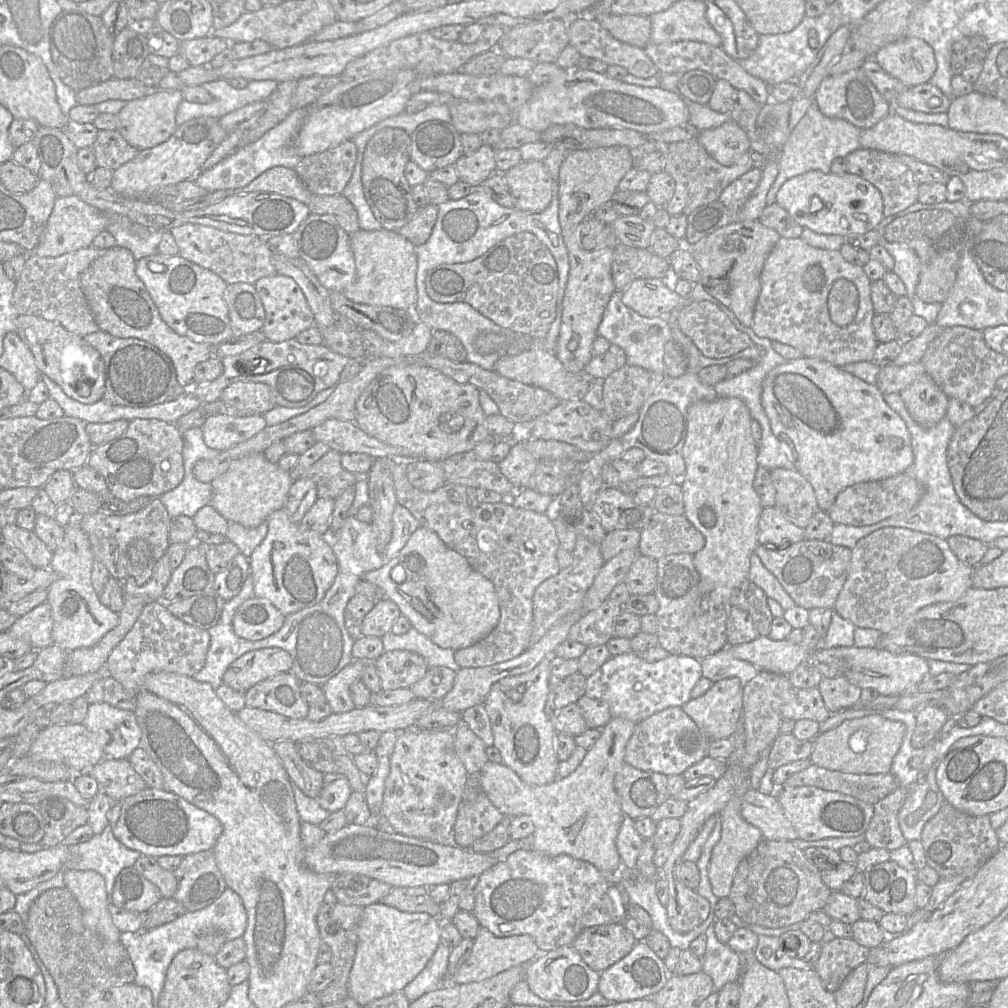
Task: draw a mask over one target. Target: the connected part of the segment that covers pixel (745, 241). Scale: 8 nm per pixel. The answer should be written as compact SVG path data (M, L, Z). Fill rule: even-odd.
M758 220L725 225L689 247L701 273L704 289L752 329L755 306L761 290L760 276L764 263L780 240L774 230Z

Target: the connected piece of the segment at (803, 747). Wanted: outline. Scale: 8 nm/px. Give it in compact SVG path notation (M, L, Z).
M792 733L780 734L772 745L768 768L776 770L797 760L809 759L812 749L813 740L799 740Z

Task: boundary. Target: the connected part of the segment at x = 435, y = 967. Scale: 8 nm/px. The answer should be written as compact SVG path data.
M441 939L428 964L402 990L410 1002L415 1001L425 993L439 990L445 986L445 977L451 950Z

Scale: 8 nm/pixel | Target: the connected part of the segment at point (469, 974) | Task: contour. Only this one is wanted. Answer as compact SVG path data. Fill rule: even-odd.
M480 926L470 956L454 976L454 984L460 985L486 980L514 966L527 965L539 954L540 951L530 935L498 938L487 928Z

